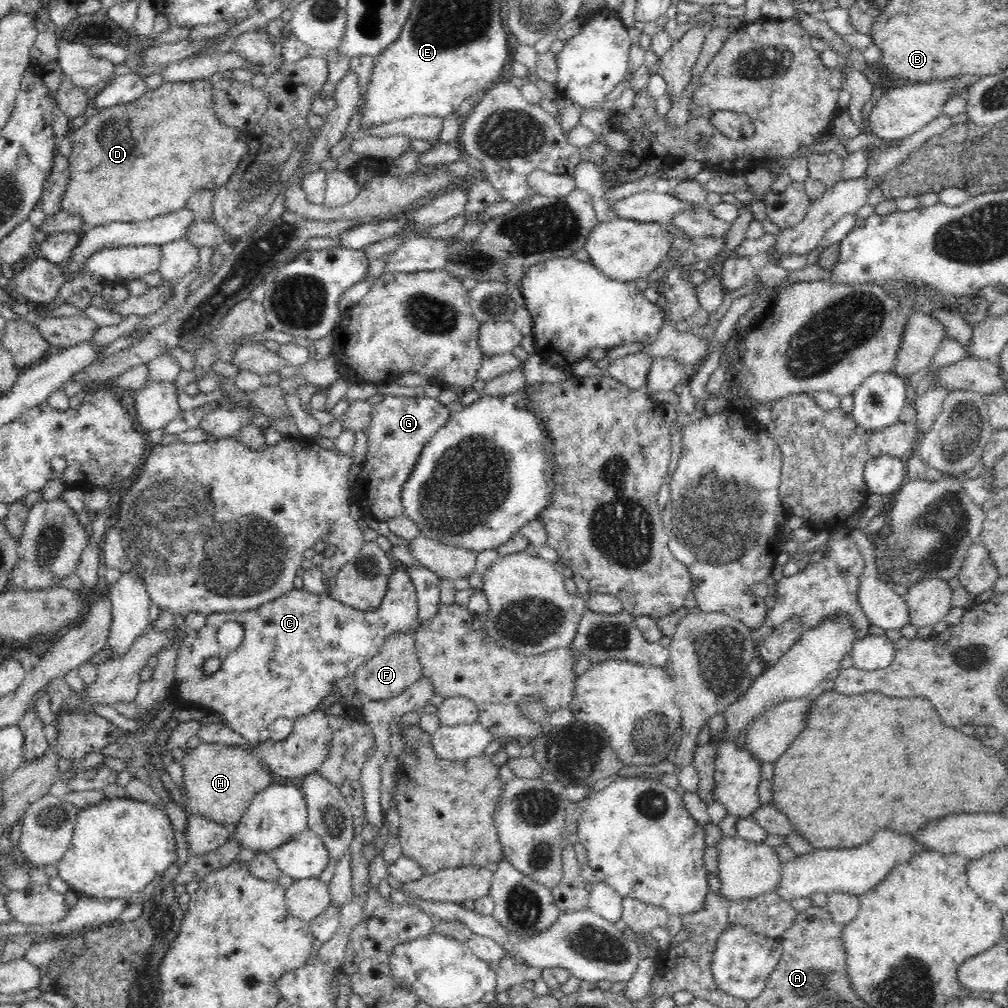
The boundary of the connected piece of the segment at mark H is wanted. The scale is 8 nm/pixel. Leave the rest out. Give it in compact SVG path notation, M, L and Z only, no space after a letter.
M202 742L196 748L186 748L181 765L184 771L184 801L189 813L230 828L239 822L254 796L272 784L272 775L249 744L232 746Z

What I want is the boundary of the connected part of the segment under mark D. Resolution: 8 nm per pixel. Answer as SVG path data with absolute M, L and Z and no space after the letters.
M210 80L184 82L163 81L158 88L148 90L144 96L136 100L99 109L95 116L92 115L88 118L84 126L78 127L73 131L70 135L72 152L67 158L70 166L70 177L68 179L67 189L63 194L61 209L70 214L79 214L88 227L102 226L102 224L118 221L136 222L150 220L155 216L180 210L187 206L187 202L192 194L198 192L200 189L210 189L214 191L216 188L228 184L228 180L236 173L238 166L240 166L242 159L248 152L250 137L247 133L220 122L219 116L215 111L213 84L210 83Z

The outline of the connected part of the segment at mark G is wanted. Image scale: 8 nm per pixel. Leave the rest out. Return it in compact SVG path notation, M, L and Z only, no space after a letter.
M422 393L414 398L385 396L380 404L373 406L371 426L366 430L368 450L360 474L367 478L365 500L376 519L388 522L404 515L401 488L424 446L448 423L451 414L451 410L441 405L437 398L427 398Z

